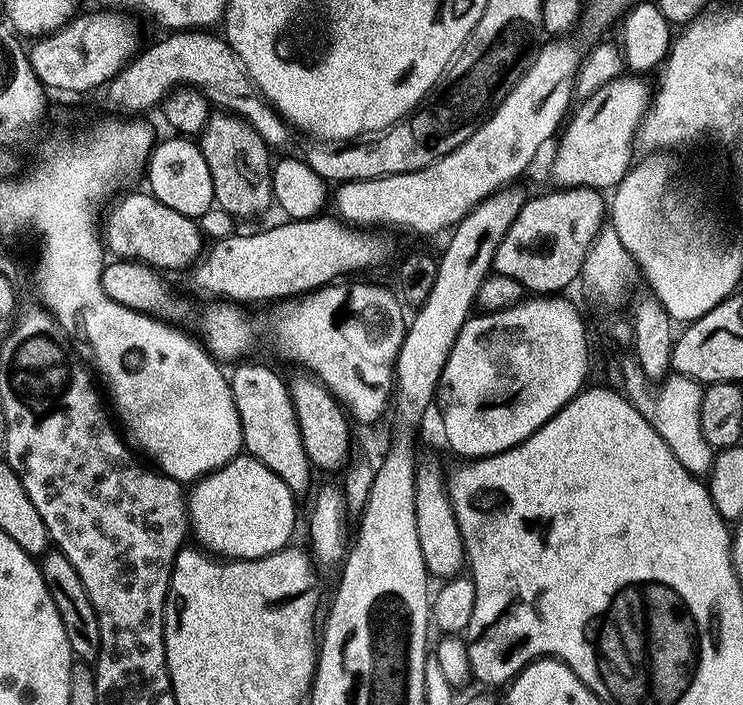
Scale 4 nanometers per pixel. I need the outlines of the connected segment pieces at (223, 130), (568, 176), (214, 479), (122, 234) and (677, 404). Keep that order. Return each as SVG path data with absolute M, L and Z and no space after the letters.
M223 110L213 111L200 131L198 143L202 158L206 158L206 166L210 166L210 182L214 182L214 204L217 209L248 220L273 207L273 153L270 145L245 120Z
M623 74L616 80L606 82L600 89L579 101L580 109L577 112L575 109L571 113L570 119L559 137L561 140L560 145L556 148L556 157L552 160L552 176L560 183L557 185L561 189L595 188L605 190L604 188L608 188L608 190L612 190L622 182L628 169L633 167L632 144L634 148L634 141L640 131L640 124L644 121L645 114L648 113L650 84L644 80L647 79L636 74Z
M235 456L217 472L195 481L188 497L188 523L201 549L230 560L257 560L289 547L296 528L297 497L262 462L253 456Z
M144 190L122 196L111 205L113 208L109 210L104 224L102 220L102 243L113 257L137 260L157 270L165 270L164 268L188 270L199 261L206 243L204 244L204 236L196 225L199 223L193 217L178 214L178 210L170 210L170 206L162 206L158 198Z
M669 374L664 377L660 388L655 389L649 399L644 416L654 426L654 430L670 446L671 452L684 469L697 478L704 478L712 471L715 460L715 449L710 447L702 434L700 411L702 410L702 394L704 388L697 380L689 376Z

